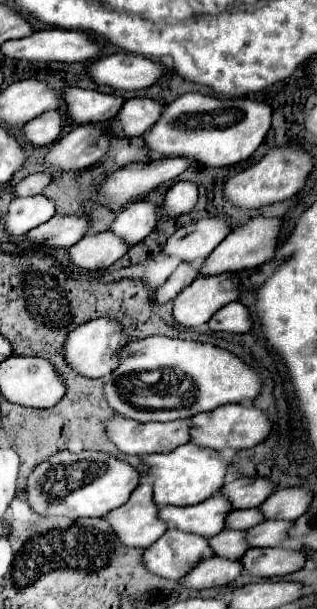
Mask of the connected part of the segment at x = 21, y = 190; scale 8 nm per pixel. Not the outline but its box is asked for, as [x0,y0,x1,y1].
[16,171,52,197]

